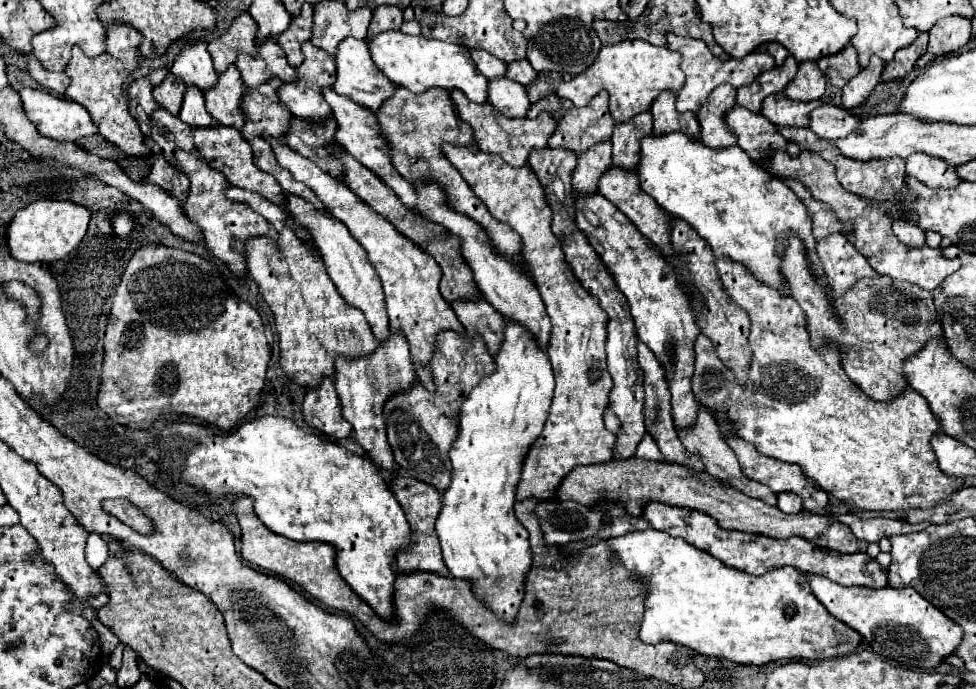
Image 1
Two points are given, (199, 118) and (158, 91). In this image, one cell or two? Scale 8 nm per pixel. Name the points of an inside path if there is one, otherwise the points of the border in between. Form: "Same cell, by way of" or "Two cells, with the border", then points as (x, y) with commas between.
Two cells, with the border (179, 115), (183, 103), (183, 96), (186, 90), (186, 85)

